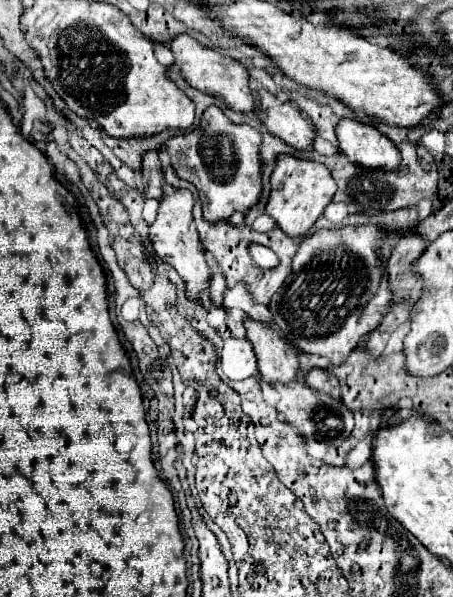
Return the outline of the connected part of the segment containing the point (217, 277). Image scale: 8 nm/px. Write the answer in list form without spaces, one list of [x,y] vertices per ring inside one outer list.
[[[204,251],[204,257],[208,261],[208,267],[212,271],[210,279],[208,279],[208,297],[212,301],[212,305],[220,305],[222,307],[222,299],[224,299],[224,291],[226,291],[226,281],[222,281],[222,271],[220,267],[216,265],[216,259],[210,257],[206,251]]]

